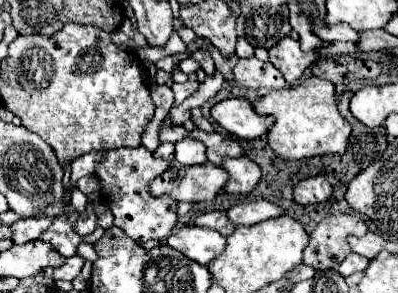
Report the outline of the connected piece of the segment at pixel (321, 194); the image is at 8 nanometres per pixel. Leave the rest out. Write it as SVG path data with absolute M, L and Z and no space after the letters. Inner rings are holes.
M322 175L304 179L294 189L294 201L300 205L316 205L328 201L330 195L332 195L332 185Z

